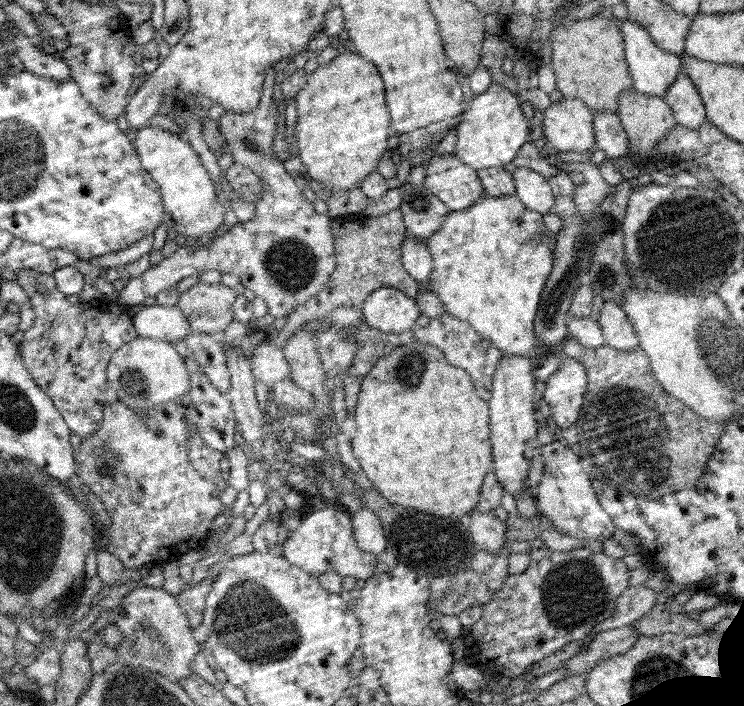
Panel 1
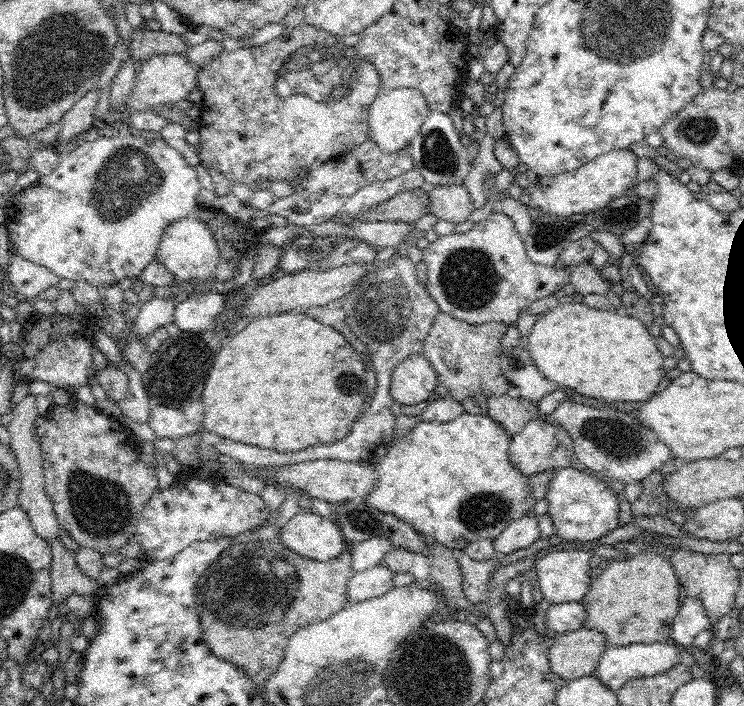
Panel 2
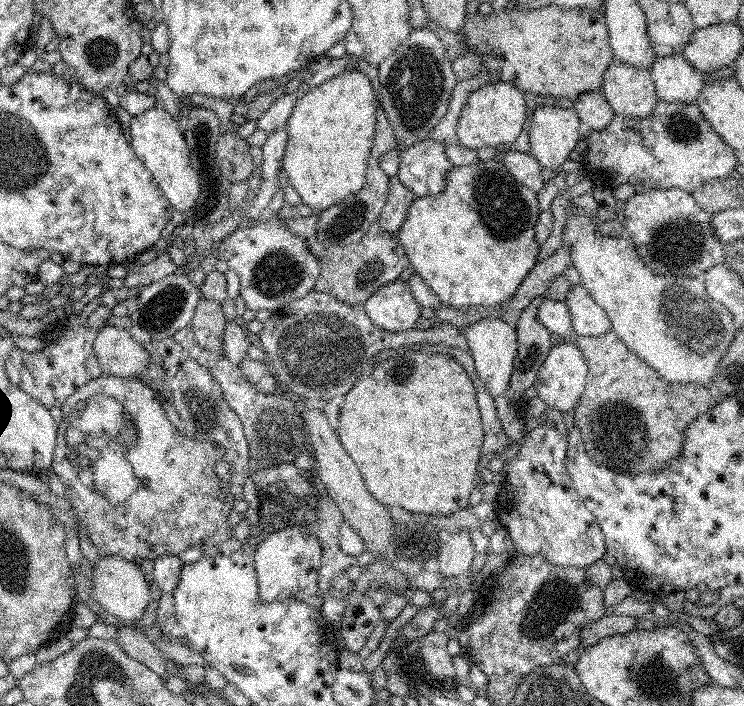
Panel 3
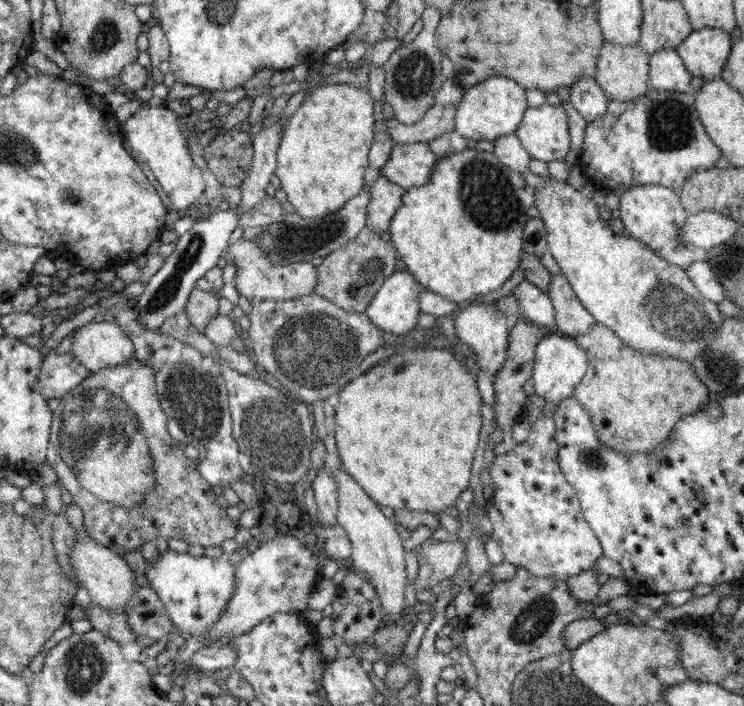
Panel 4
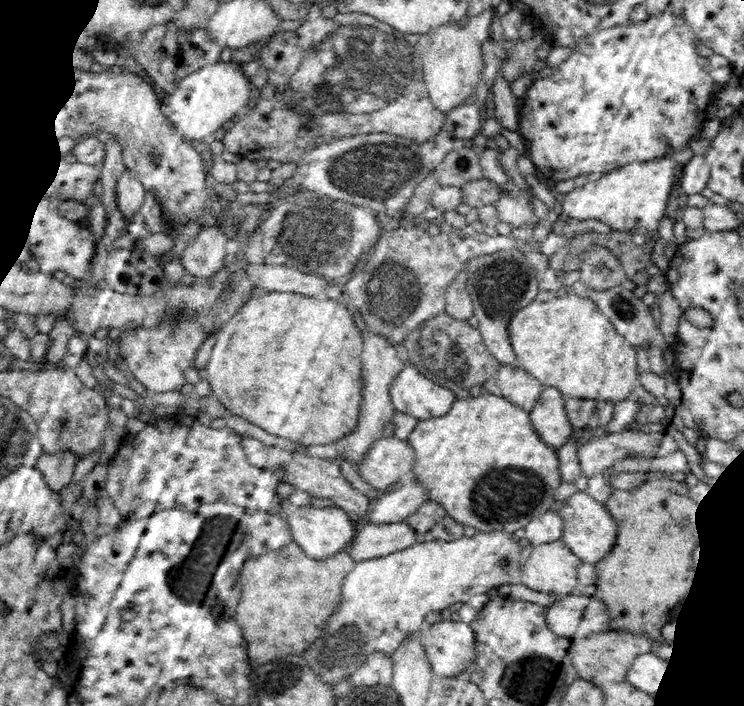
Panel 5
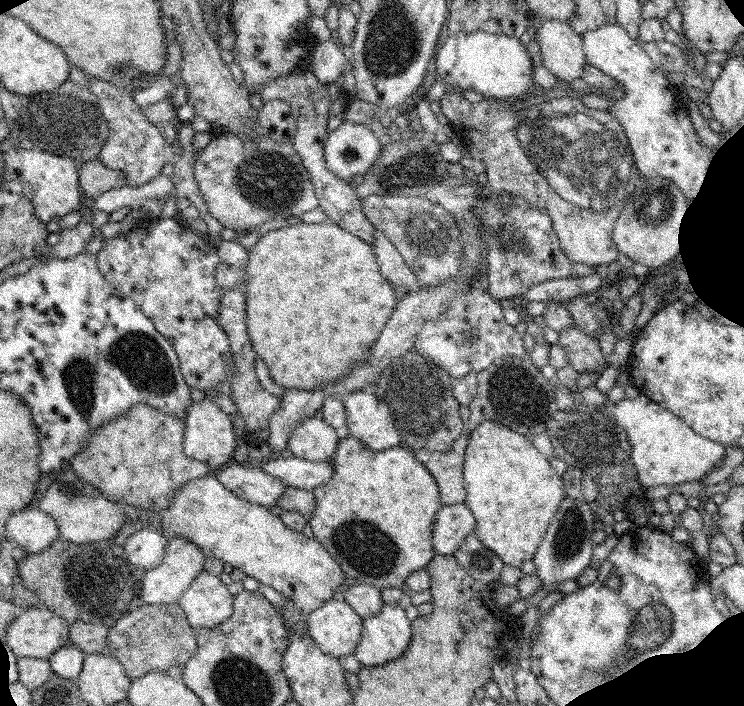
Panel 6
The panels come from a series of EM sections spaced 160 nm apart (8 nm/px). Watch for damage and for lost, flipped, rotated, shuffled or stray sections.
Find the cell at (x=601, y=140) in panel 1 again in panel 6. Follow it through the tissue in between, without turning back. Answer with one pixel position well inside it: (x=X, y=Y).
(x=317, y=683)

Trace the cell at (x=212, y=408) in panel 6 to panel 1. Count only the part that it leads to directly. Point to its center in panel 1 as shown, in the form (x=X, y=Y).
(x=564, y=391)

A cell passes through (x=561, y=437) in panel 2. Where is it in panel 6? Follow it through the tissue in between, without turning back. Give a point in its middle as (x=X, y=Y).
(x=452, y=524)

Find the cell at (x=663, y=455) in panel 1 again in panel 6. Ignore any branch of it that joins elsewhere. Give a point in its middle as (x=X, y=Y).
(x=137, y=458)

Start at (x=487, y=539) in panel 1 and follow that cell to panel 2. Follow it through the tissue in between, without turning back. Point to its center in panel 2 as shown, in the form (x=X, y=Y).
(x=166, y=421)

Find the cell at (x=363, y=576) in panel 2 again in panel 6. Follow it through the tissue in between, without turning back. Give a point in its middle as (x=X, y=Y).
(x=247, y=483)

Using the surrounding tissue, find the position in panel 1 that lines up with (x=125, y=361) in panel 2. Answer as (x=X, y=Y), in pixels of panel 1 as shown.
(x=419, y=596)

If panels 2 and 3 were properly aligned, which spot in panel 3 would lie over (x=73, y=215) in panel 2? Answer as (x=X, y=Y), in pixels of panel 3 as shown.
(x=283, y=670)

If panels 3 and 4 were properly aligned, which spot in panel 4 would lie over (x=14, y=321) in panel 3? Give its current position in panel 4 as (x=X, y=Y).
(x=14, y=321)

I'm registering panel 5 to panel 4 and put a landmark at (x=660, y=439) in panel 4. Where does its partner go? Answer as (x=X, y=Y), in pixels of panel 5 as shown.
(x=219, y=612)

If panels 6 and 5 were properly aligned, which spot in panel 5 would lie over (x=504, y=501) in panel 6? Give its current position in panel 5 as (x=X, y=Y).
(x=570, y=348)

